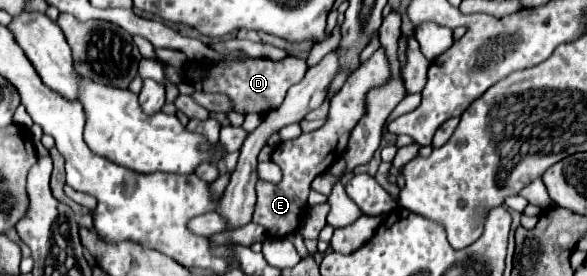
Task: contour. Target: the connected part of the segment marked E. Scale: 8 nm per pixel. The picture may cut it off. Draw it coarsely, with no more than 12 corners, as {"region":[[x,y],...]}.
{"region":[[372,53],[330,99],[326,123],[276,145],[278,183],[256,181],[254,223],[288,237],[310,183],[344,155],[386,85],[390,61]]}

